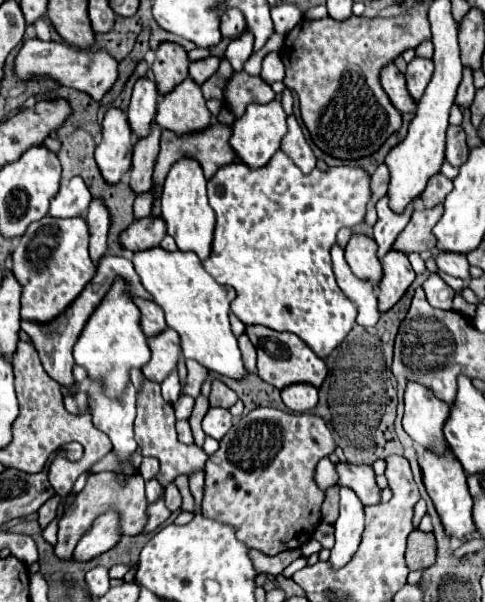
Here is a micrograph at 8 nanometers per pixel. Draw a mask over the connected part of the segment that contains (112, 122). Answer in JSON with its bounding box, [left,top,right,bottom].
[95,107,133,183]

